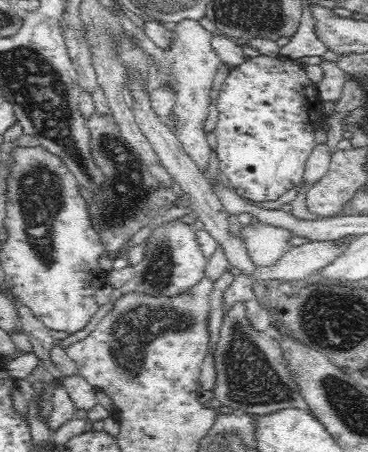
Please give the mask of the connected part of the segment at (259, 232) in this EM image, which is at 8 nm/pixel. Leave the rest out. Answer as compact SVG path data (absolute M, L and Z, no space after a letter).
M253 223L243 229L242 246L253 264L268 265L286 247L286 239L289 235L292 234L284 229Z

